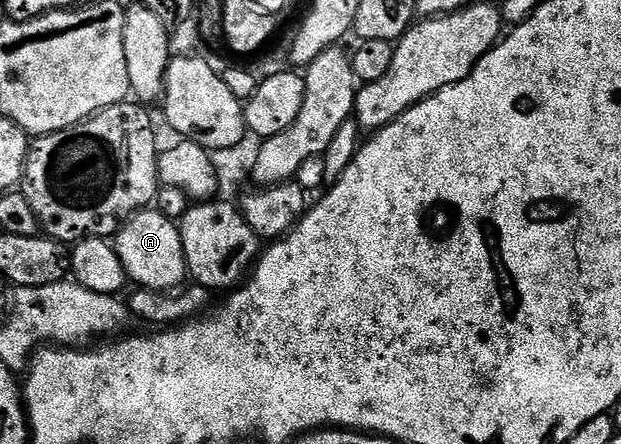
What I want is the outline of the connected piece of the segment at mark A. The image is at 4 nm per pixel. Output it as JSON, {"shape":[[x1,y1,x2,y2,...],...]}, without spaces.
{"shape":[[147,209,126,220,116,236,116,250,127,276,133,282,135,279,139,288,172,291,181,288,182,278,187,278,186,258,178,223,164,217,159,211]]}

